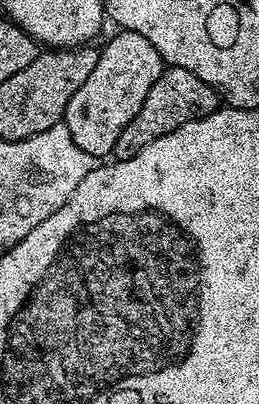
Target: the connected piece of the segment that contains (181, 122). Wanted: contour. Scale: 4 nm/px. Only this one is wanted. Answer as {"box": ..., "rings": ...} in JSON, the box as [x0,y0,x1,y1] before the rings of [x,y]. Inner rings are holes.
{"box":[114,65,220,160],"rings":[[[173,65],[164,68],[157,83],[153,83],[149,95],[145,95],[145,103],[141,103],[141,111],[137,111],[137,115],[129,119],[129,127],[125,127],[121,135],[117,135],[114,160],[133,159],[133,155],[149,147],[153,139],[161,139],[161,135],[169,135],[169,131],[177,131],[177,127],[185,127],[185,123],[205,119],[213,115],[220,107],[219,92],[209,83],[205,83],[205,79],[197,79],[197,75],[193,75],[193,71],[185,71],[185,67]]]}

